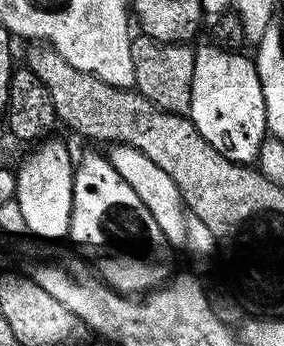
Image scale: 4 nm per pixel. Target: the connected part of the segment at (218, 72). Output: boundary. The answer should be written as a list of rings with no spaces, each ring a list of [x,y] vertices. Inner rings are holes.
[[[210,41],[195,48],[188,118],[199,135],[220,155],[235,163],[250,165],[259,158],[262,141],[268,135],[268,122],[255,60],[245,55],[228,51]]]

